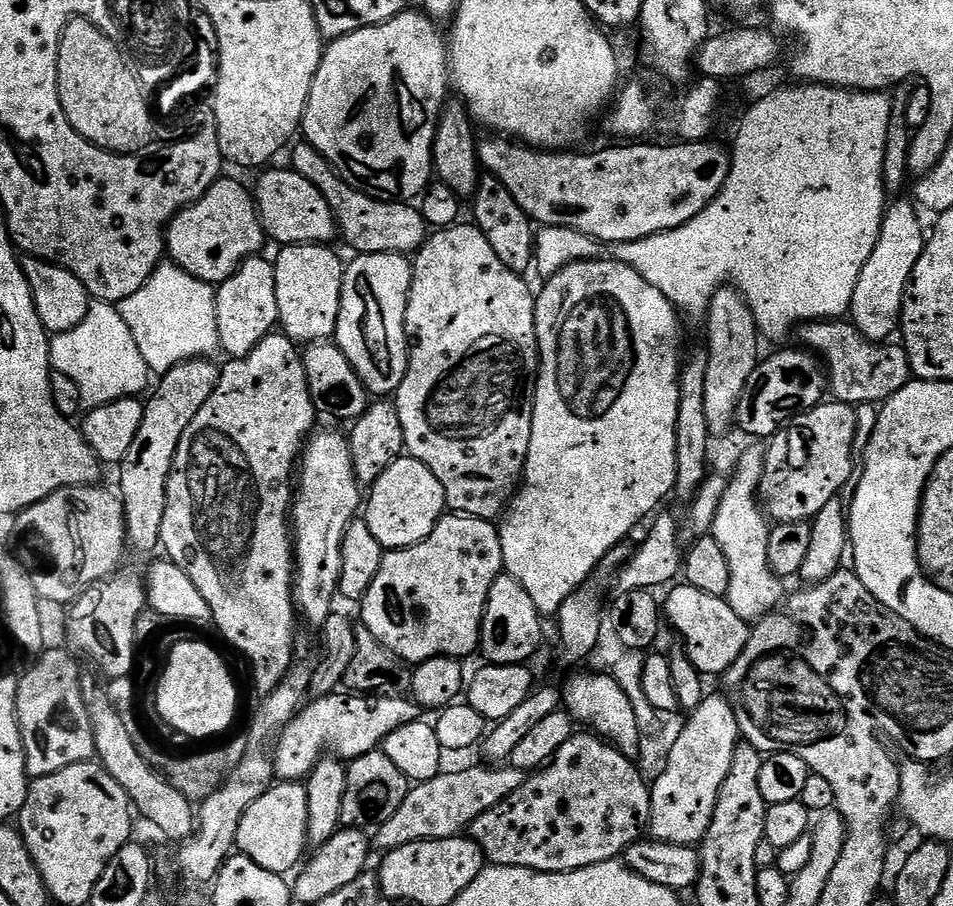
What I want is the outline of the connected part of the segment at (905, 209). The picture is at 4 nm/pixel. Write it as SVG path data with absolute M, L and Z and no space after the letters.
M893 199L887 205L882 230L878 234L878 246L874 246L874 254L870 254L870 262L862 266L858 286L854 286L851 323L865 338L877 342L887 341L897 335L900 311L904 305L904 296L908 293L908 279L912 277L914 266L926 243L926 228L920 225L917 205L911 199L904 199Z

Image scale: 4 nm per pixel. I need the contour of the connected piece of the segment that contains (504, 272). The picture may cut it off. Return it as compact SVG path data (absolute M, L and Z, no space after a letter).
M457 222L451 228L433 231L412 260L412 285L406 306L404 329L408 331L410 351L408 369L399 388L394 393L398 418L402 422L402 434L407 455L422 462L442 482L444 503L453 513L477 516L483 520L495 521L507 509L515 497L524 475L524 463L530 450L532 433L532 400L536 397L536 377L540 370L540 351L536 341L536 296L528 289L521 273L508 269L487 241L486 234L475 223Z

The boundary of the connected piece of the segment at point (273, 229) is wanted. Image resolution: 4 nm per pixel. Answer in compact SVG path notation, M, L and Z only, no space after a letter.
M273 167L259 173L260 181L254 187L256 211L260 214L260 224L269 241L277 240L277 245L285 244L328 244L331 236L337 235L336 219L322 194L302 174L293 172L291 167Z

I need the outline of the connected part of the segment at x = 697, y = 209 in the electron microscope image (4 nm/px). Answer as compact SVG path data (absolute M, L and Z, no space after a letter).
M488 134L488 137L481 139L476 146L476 152L480 156L480 163L485 173L496 176L514 196L515 202L522 210L540 226L562 226L570 230L578 230L590 238L600 241L601 245L617 244L618 242L634 242L647 236L653 236L659 232L669 232L675 228L681 228L690 218L702 214L706 206L722 190L726 178L730 174L732 158L727 147L719 148L708 140L694 140L691 142L679 142L680 144L668 144L663 148L660 144L644 144L648 142L628 142L625 148L604 148L601 152L584 152L579 156L576 150L541 150L531 146L525 146L515 139L499 134Z

